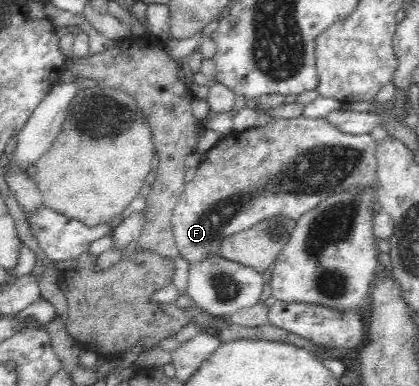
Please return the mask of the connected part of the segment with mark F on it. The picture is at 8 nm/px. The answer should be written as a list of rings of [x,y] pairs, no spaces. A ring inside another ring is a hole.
[[[283,118],[263,128],[243,132],[229,131],[215,148],[202,156],[193,180],[185,184],[179,203],[172,212],[172,229],[179,255],[189,263],[199,264],[220,252],[224,238],[243,232],[258,222],[272,216],[285,216],[297,222],[301,216],[317,208],[323,200],[349,190],[376,190],[377,146],[379,142],[370,134],[346,134],[337,131],[331,123],[321,118]]]

